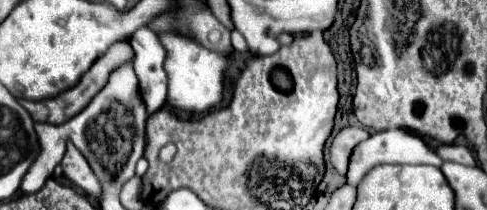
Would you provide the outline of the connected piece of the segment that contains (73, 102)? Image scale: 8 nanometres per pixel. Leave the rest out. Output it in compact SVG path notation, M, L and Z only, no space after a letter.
M117 43L117 45L111 45L111 47L109 47L109 49L107 49L107 51L93 63L93 67L81 77L81 81L79 81L75 87L63 91L61 95L57 95L57 97L53 97L53 99L43 99L43 101L17 99L17 101L29 111L29 115L33 117L33 121L47 121L47 123L51 123L51 125L61 125L61 123L69 121L71 117L75 117L79 111L83 111L83 109L89 105L89 101L93 99L93 95L99 93L99 89L107 83L111 69L115 69L115 67L121 65L123 61L131 59L131 55L133 55L133 53L131 53L129 43Z

